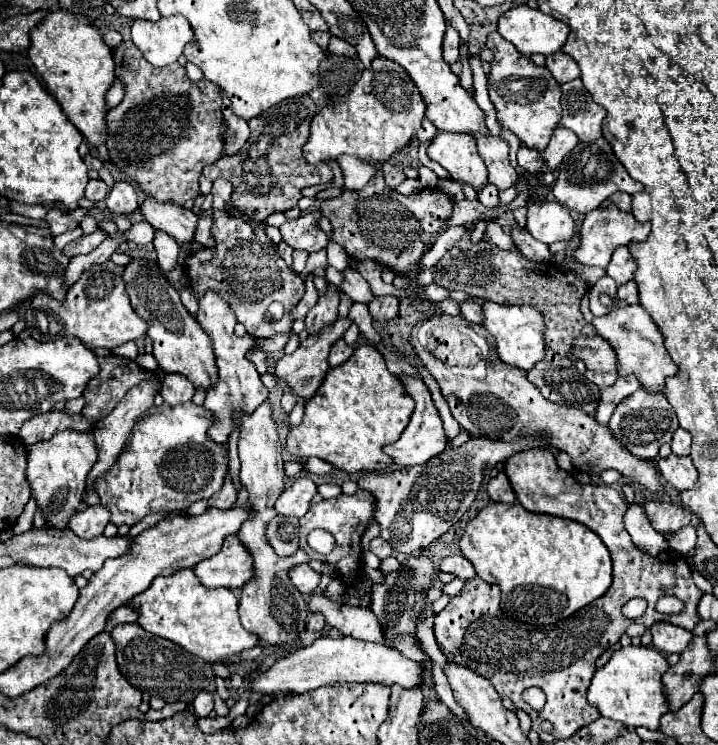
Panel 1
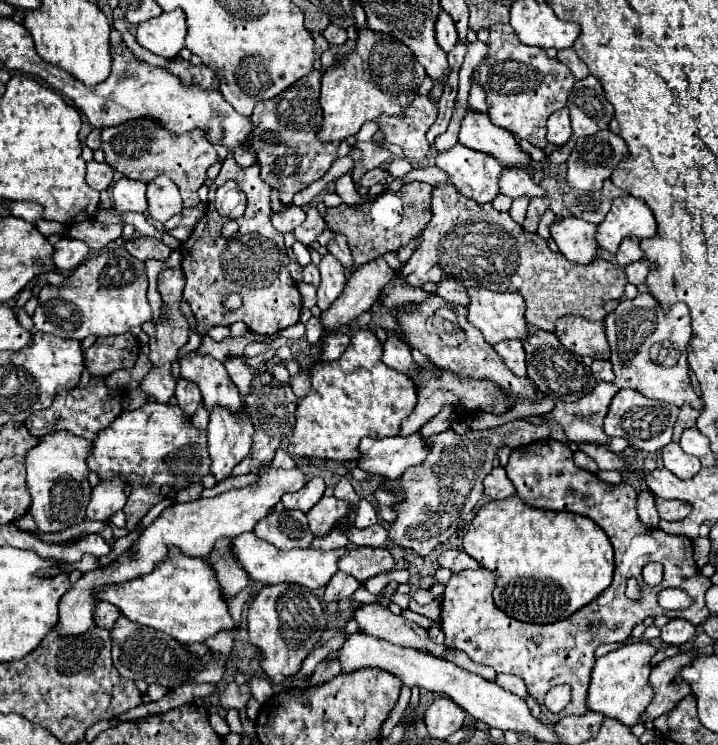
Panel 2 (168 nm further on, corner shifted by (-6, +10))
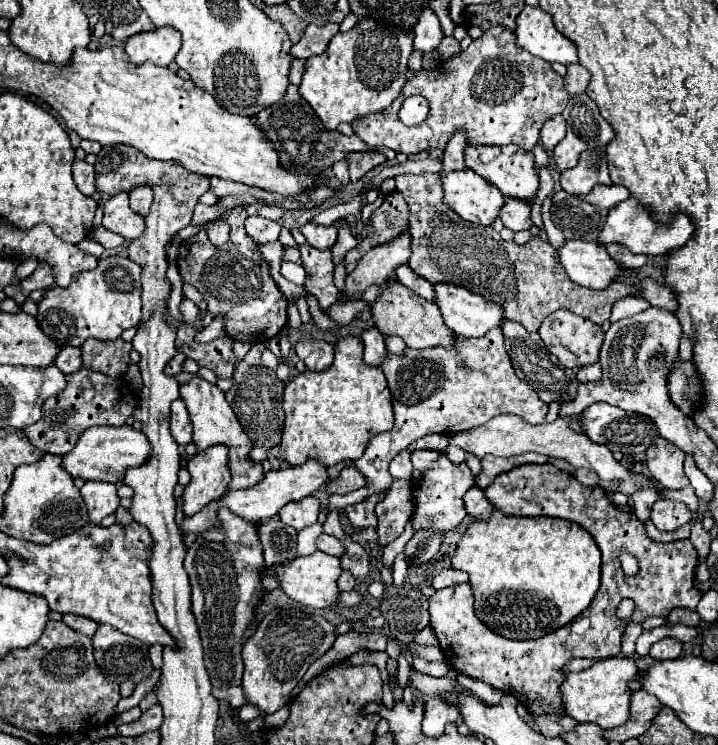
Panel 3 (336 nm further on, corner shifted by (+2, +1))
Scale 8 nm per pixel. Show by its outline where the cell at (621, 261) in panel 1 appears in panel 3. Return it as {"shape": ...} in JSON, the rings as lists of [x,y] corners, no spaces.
{"shape":[[[609,244],[607,246],[609,256],[621,266],[621,268],[641,268],[647,262],[647,256],[643,254],[631,254],[631,250],[619,246],[619,244]]]}

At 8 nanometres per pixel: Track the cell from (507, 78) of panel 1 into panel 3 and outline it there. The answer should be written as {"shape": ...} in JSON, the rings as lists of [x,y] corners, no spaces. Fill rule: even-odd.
{"shape":[[[495,26],[485,30],[481,38],[457,56],[439,62],[433,72],[407,72],[407,86],[401,96],[383,112],[363,116],[351,126],[369,146],[385,146],[407,156],[427,148],[445,148],[455,130],[467,130],[467,142],[481,146],[515,144],[531,150],[539,144],[539,130],[545,120],[563,112],[569,94],[563,88],[563,78],[551,66],[521,50],[515,44],[515,34]],[[411,94],[419,94],[429,102],[429,116],[419,126],[405,126],[399,120],[399,108]]]}

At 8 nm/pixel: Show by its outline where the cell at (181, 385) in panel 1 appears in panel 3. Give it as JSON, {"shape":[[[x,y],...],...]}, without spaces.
{"shape":[[[177,398],[171,404],[171,434],[177,440],[177,444],[189,444],[191,442],[193,426],[191,426],[191,420],[189,420],[187,406],[181,398]]]}

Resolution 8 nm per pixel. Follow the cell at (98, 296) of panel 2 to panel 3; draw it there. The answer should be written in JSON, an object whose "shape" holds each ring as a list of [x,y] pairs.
{"shape":[[[123,256],[101,258],[99,266],[89,272],[73,274],[67,288],[53,286],[39,300],[37,324],[55,340],[57,346],[81,346],[87,338],[117,340],[123,330],[133,328],[141,320],[141,266]]]}

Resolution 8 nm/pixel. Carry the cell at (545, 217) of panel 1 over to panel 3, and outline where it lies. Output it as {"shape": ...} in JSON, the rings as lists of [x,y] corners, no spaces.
{"shape":[[[565,240],[559,248],[559,262],[573,282],[595,290],[607,288],[621,270],[619,264],[609,258],[605,248],[597,244],[597,240]]]}

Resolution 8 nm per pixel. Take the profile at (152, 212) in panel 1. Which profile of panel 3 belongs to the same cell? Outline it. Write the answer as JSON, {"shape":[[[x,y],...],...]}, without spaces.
{"shape":[[[137,186],[135,190],[129,192],[129,198],[131,198],[131,208],[141,214],[141,216],[147,216],[149,210],[151,210],[151,202],[153,202],[153,194],[151,194],[151,188],[149,186]]]}

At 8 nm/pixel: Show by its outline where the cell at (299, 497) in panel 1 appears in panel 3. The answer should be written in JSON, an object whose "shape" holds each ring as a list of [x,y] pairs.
{"shape":[[[307,496],[299,502],[291,502],[291,504],[283,506],[283,510],[279,510],[279,518],[287,526],[293,526],[295,530],[303,530],[303,528],[315,524],[317,514],[319,514],[319,500],[313,496]]]}

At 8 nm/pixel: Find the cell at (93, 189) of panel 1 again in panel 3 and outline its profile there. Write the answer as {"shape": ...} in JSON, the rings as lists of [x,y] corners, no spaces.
{"shape":[[[75,160],[73,162],[73,180],[85,196],[91,196],[93,192],[97,192],[97,188],[95,188],[95,170],[85,160]]]}

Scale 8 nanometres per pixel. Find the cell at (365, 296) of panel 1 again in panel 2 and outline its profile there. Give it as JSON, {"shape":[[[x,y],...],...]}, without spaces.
{"shape":[[[335,233],[335,237],[327,243],[327,249],[343,263],[343,267],[349,267],[351,265],[355,269],[355,263],[353,263],[353,257],[351,257],[351,251],[349,251],[349,245],[347,245],[345,235]]]}

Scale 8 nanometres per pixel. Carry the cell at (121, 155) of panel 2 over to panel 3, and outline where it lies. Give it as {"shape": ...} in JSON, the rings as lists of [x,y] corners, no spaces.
{"shape":[[[115,146],[115,148],[101,148],[97,154],[95,162],[95,172],[97,172],[97,190],[105,196],[115,196],[119,192],[131,192],[135,186],[151,186],[155,190],[155,200],[151,206],[149,216],[145,218],[147,234],[143,234],[137,240],[131,240],[127,246],[127,258],[137,262],[143,272],[141,272],[141,284],[143,284],[143,316],[141,324],[147,322],[155,312],[161,312],[163,318],[171,318],[177,328],[177,320],[169,314],[167,302],[171,294],[171,282],[167,278],[167,258],[165,258],[165,246],[171,240],[175,232],[185,228],[191,222],[193,208],[199,200],[201,194],[209,190],[209,178],[203,178],[201,174],[191,174],[189,170],[183,170],[179,162],[163,162],[163,160],[153,160],[147,158],[141,150],[135,150],[133,146]]]}

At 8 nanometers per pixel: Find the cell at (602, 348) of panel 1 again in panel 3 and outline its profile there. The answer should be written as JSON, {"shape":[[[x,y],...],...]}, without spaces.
{"shape":[[[567,310],[553,312],[543,320],[543,324],[539,328],[539,336],[545,342],[547,350],[557,356],[559,364],[563,364],[567,368],[577,370],[581,366],[595,364],[599,360],[599,346],[603,344],[603,330],[601,330],[601,326],[591,324],[591,320],[587,320],[583,316],[577,316]]]}

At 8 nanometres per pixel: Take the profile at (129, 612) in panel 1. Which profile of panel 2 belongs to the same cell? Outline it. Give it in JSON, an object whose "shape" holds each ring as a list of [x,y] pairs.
{"shape":[[[99,601],[93,609],[93,621],[97,627],[101,629],[111,629],[111,625],[121,617],[119,609],[115,609],[111,603],[103,603]]]}

